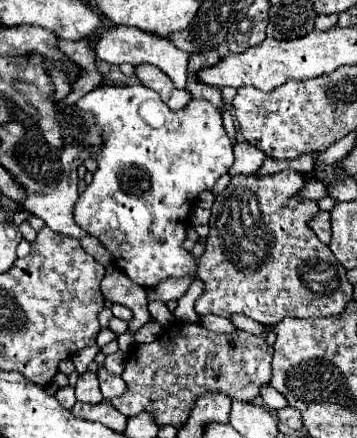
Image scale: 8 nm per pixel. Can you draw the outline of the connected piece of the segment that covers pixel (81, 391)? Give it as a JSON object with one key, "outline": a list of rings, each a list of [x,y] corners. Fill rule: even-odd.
{"outline":[[[94,372],[80,374],[74,388],[76,388],[76,398],[80,402],[88,402],[88,404],[100,404],[102,402],[102,394],[100,394],[100,388],[98,388]]]}

